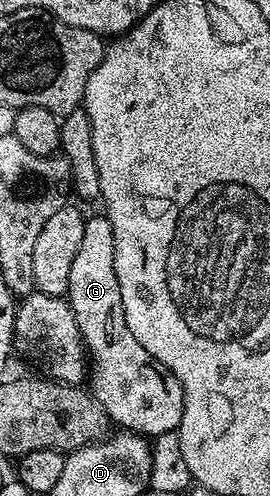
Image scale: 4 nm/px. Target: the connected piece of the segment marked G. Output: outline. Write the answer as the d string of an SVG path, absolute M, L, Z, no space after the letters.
M104 213L90 214L83 225L83 241L71 265L67 302L75 313L91 364L91 393L110 420L118 428L146 437L177 431L183 417L183 389L174 375L155 361L131 337L131 329L127 329L119 277L115 277L115 233L111 233L111 221Z

